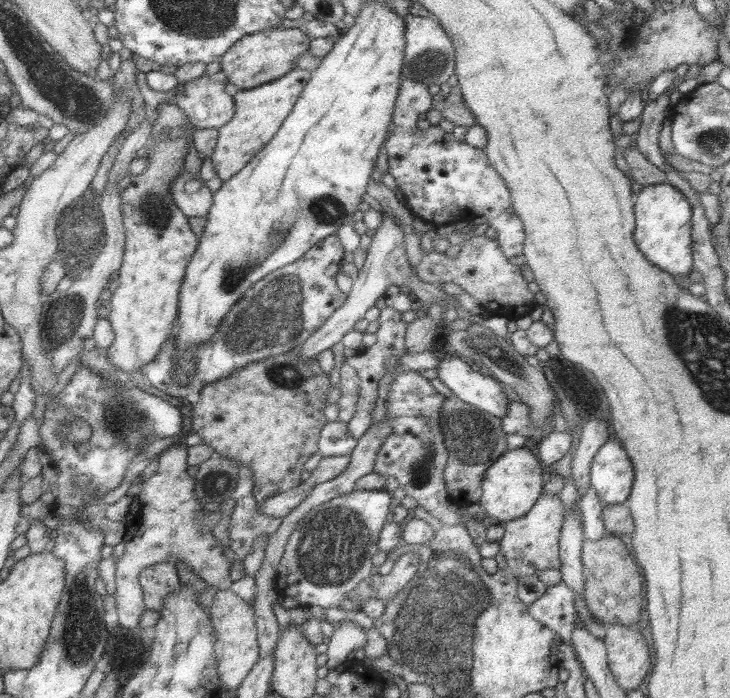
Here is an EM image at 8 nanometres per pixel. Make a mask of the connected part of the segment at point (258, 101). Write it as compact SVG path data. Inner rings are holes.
M296 69L284 74L280 80L268 82L250 90L233 90L236 114L228 124L224 124L219 129L217 145L211 154L214 168L222 181L227 181L238 174L250 162L250 159L254 158L276 135L300 99L300 94L308 85L311 76L310 71Z

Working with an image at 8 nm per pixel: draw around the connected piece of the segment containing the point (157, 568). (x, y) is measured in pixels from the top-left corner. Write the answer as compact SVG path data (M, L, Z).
M160 562L140 572L140 587L144 591L146 609L159 612L164 606L164 600L182 585L177 568L168 562Z

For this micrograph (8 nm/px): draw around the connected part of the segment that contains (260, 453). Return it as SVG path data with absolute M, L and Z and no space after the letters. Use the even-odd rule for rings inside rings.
M298 351L266 357L249 362L241 369L208 383L201 390L200 400L193 405L192 429L212 446L217 453L249 466L253 472L252 494L257 501L266 501L271 496L286 492L301 484L300 472L306 461L319 450L319 436L327 423L324 408L328 405L326 396L332 390L330 377L320 367L316 357L303 359Z

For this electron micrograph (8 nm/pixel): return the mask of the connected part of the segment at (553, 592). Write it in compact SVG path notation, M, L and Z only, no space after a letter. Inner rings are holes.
M561 581L556 586L549 586L543 597L537 599L528 608L532 618L555 630L569 645L571 645L571 632L577 619L572 591Z

